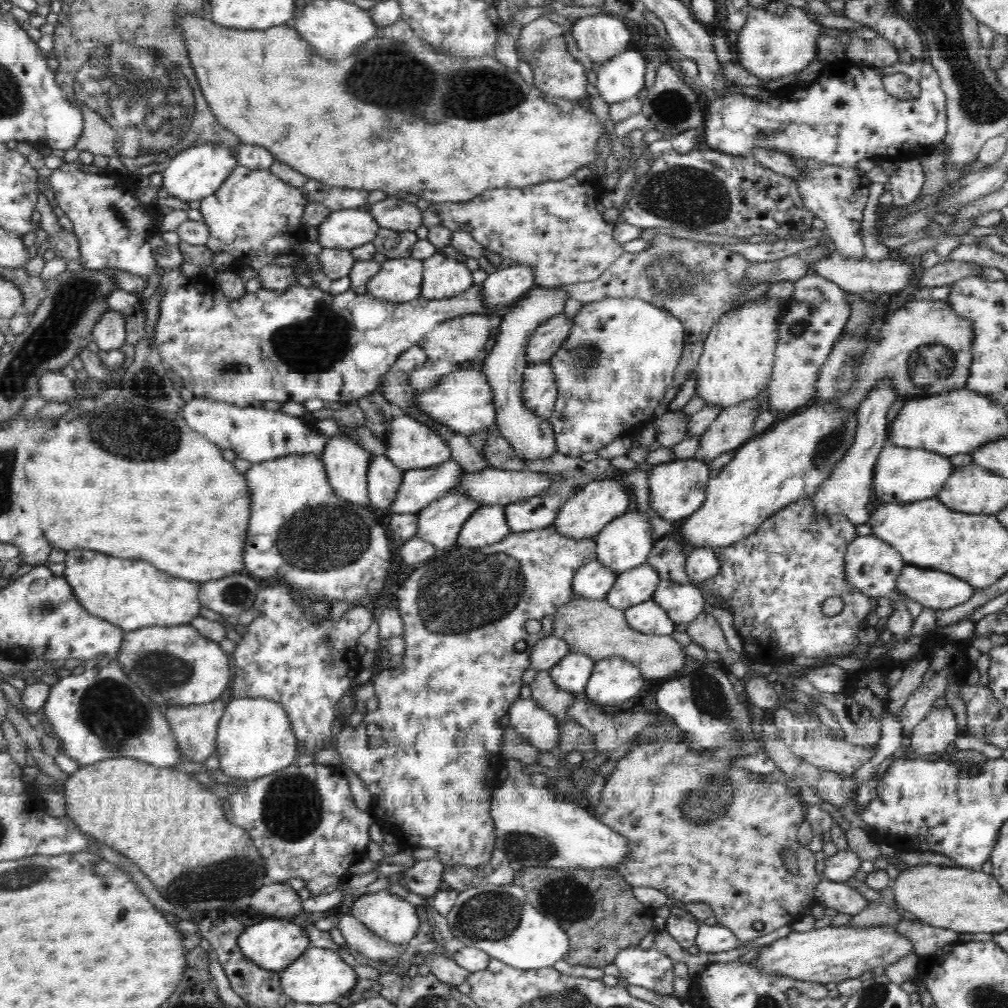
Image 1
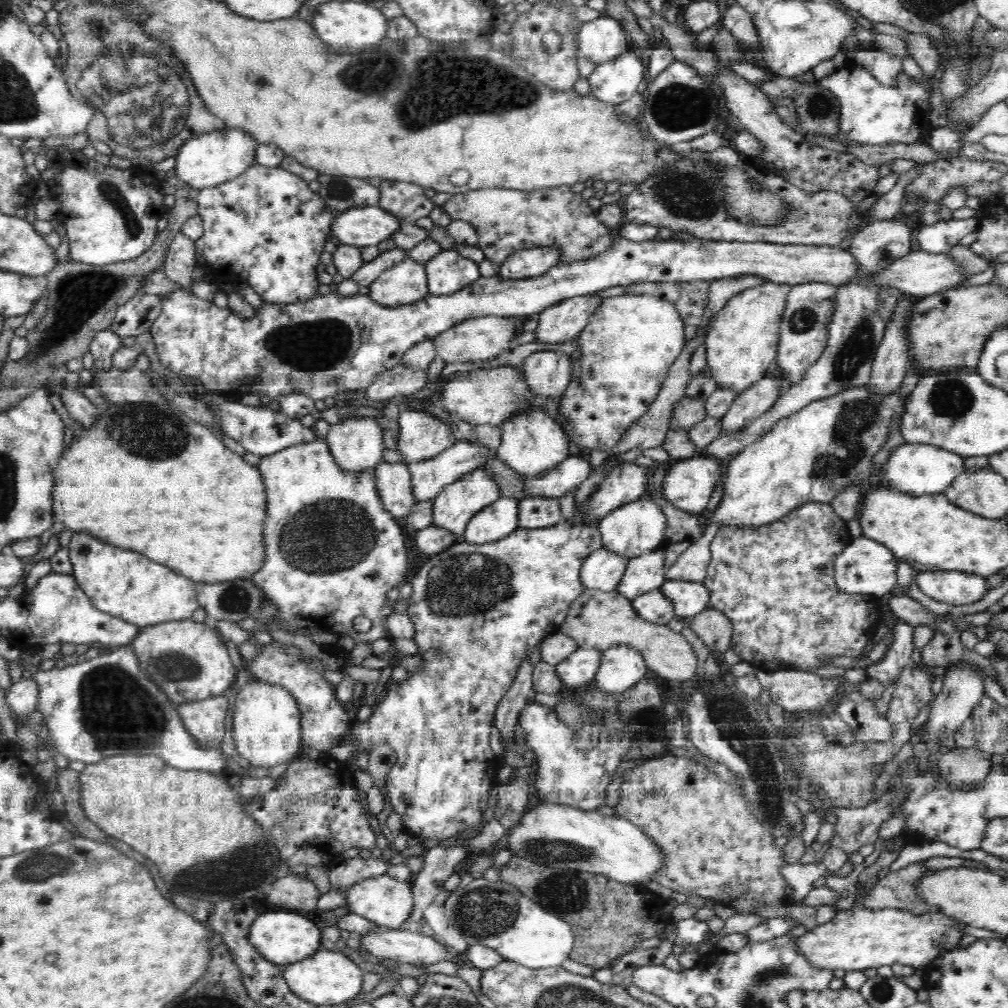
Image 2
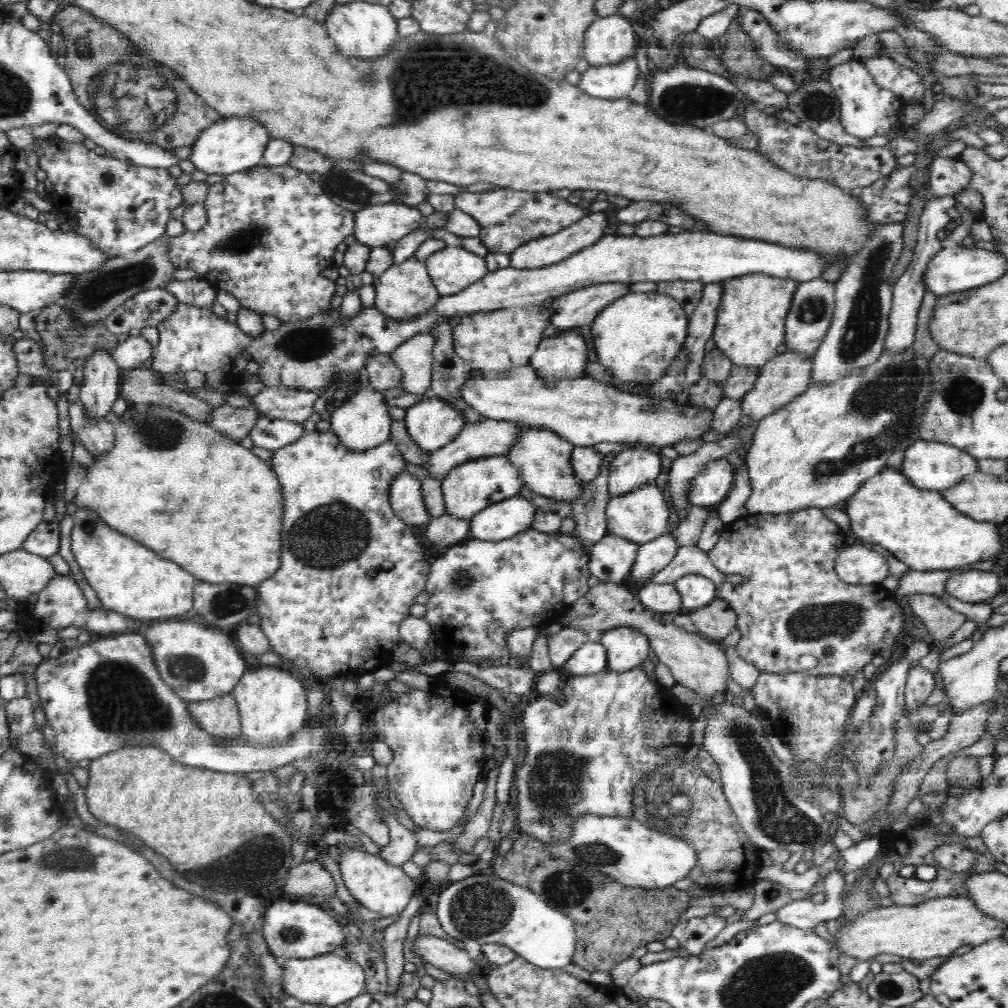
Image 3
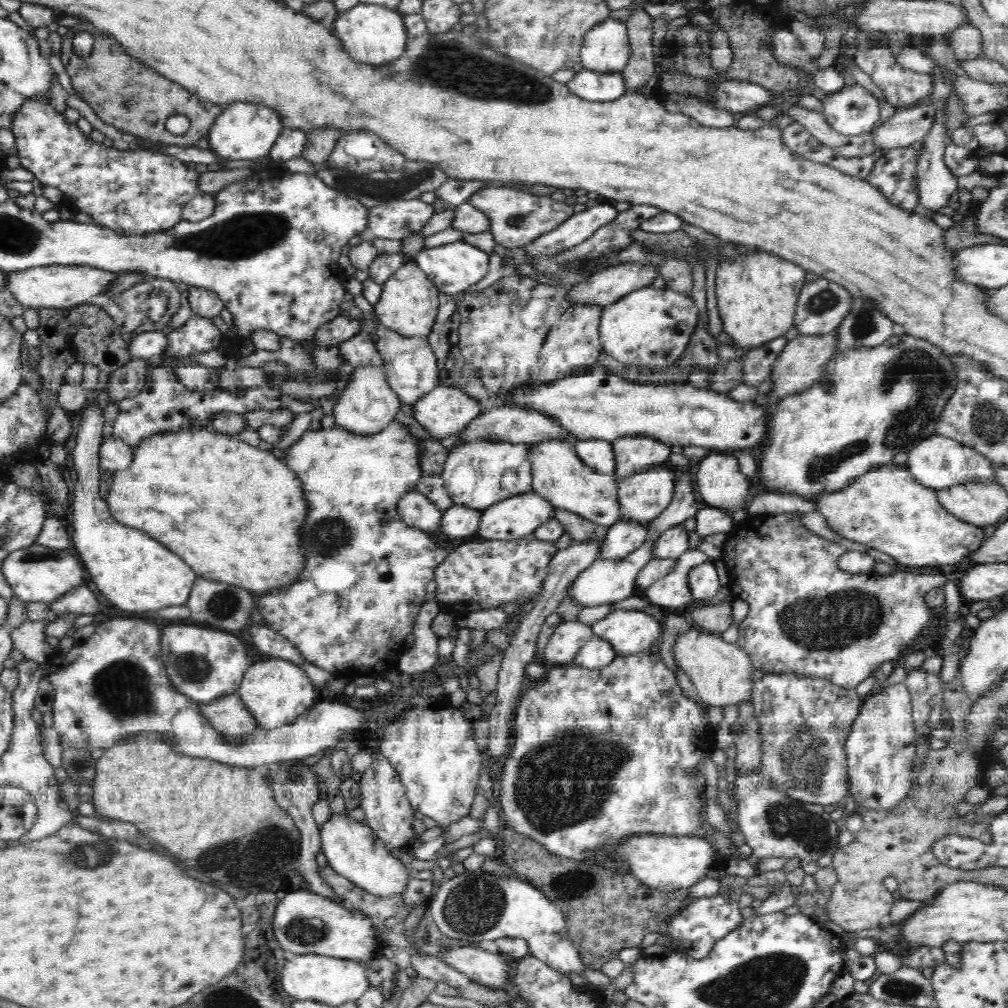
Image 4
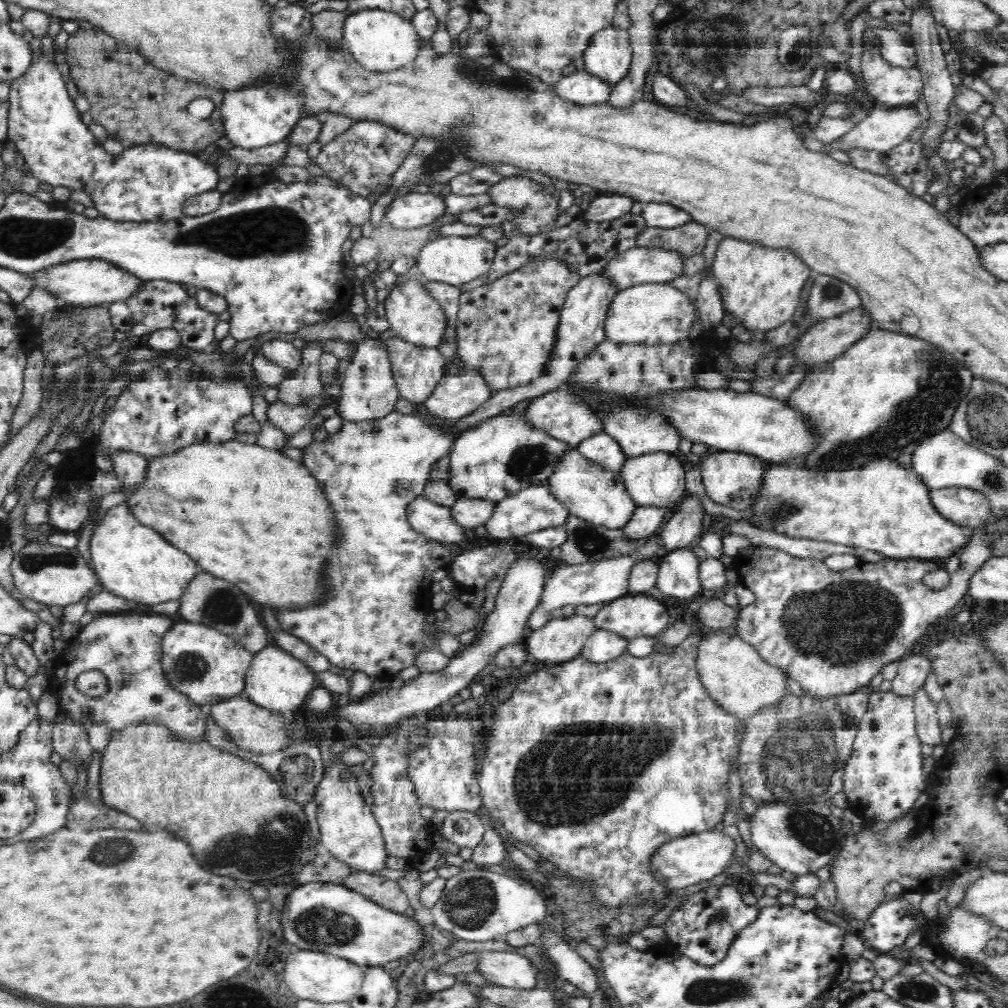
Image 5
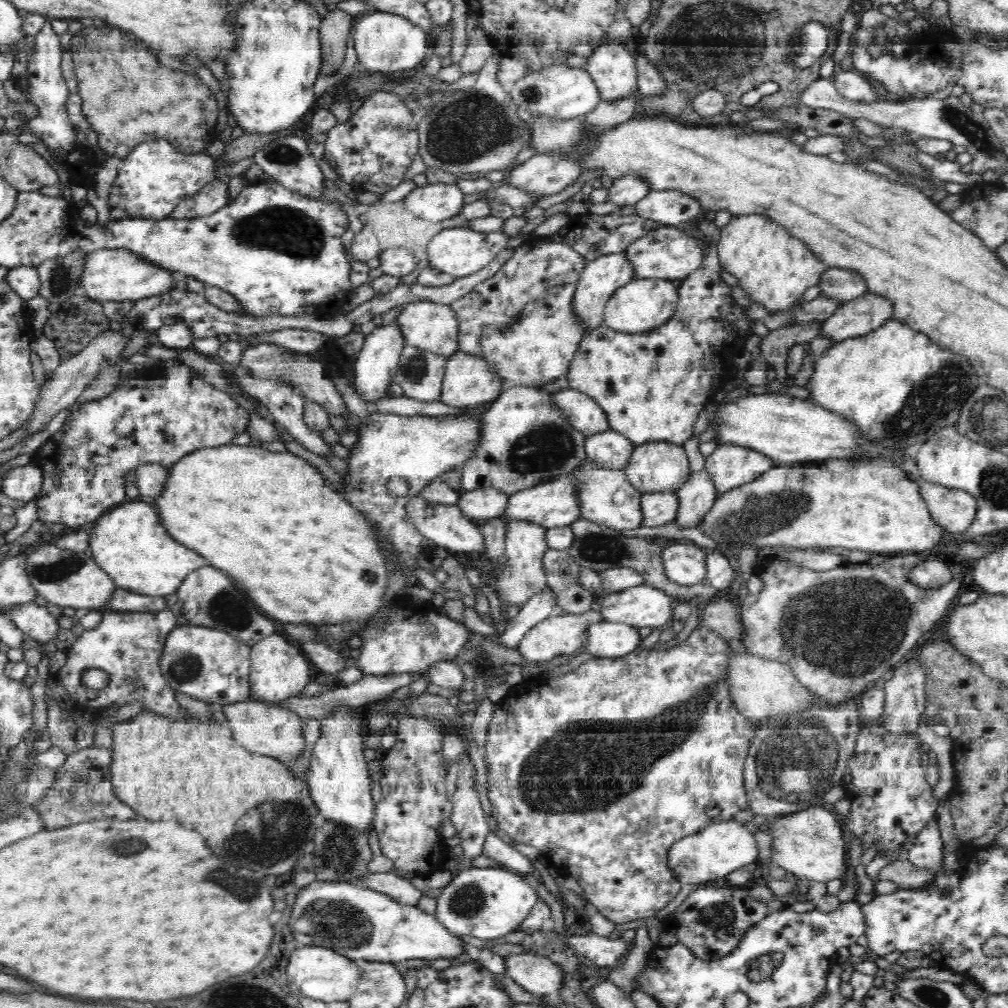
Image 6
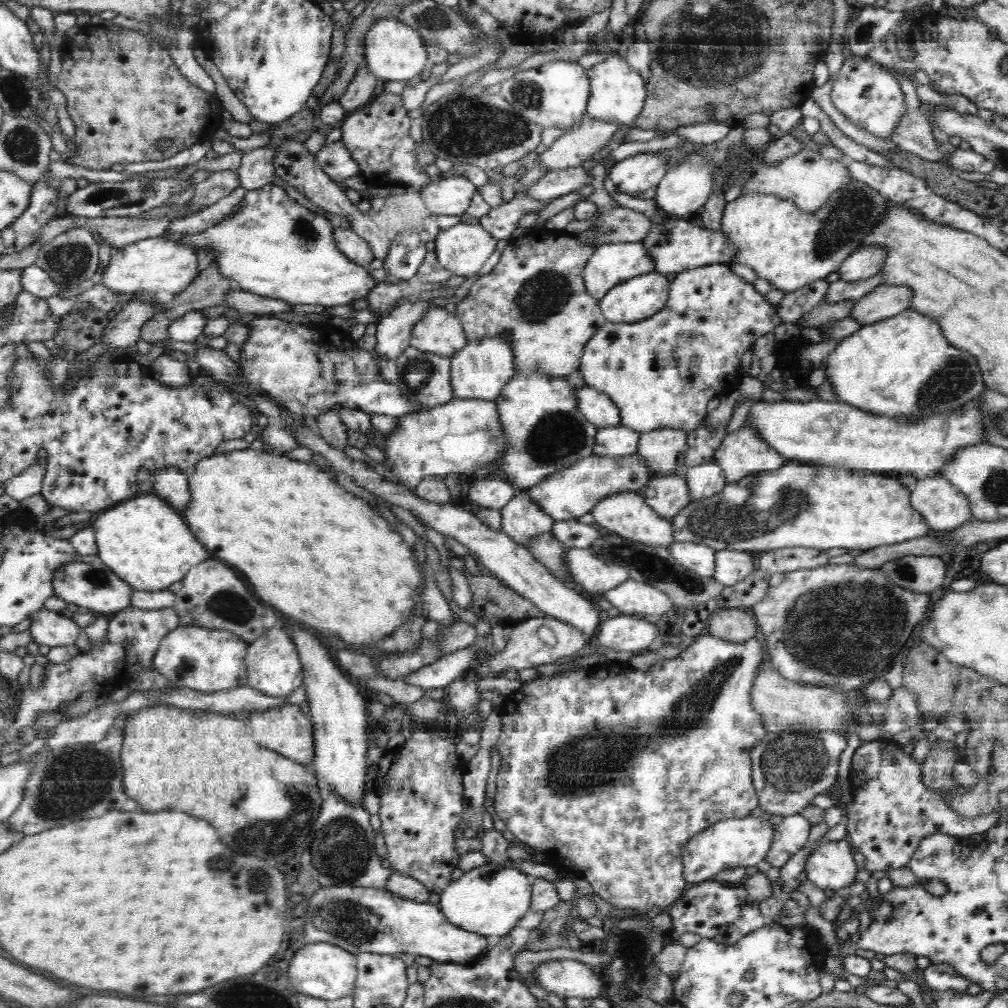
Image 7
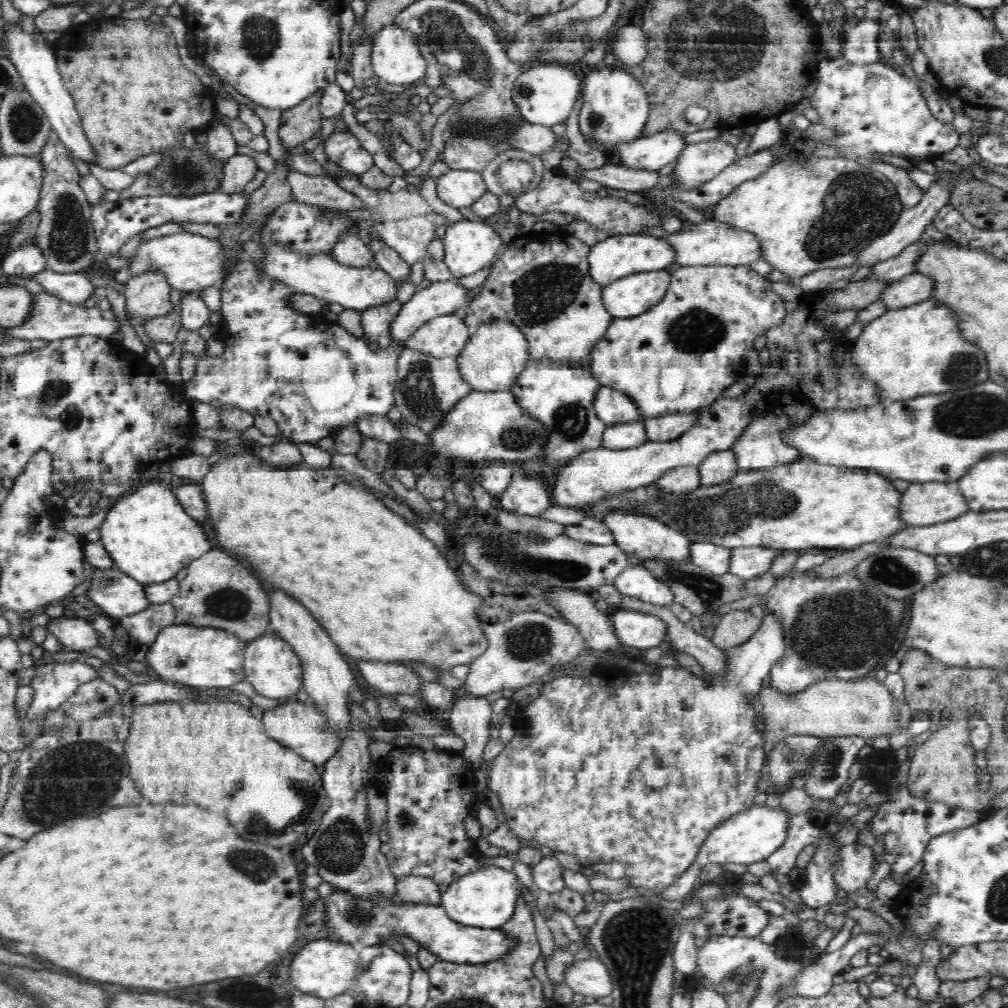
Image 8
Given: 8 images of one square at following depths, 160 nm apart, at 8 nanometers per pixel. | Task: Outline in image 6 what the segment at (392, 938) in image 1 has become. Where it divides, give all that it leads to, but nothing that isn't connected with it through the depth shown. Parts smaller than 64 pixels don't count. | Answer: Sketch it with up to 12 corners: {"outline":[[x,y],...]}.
{"outline":[[362,718],[320,720],[309,791],[324,820],[368,834],[372,781]]}

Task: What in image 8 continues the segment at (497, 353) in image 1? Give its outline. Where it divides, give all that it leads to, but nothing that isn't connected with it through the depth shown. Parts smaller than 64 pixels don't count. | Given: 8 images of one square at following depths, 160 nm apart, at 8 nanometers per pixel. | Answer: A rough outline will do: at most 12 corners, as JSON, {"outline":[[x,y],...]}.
{"outline":[[650,515],[601,520],[626,554],[690,562],[691,539]]}

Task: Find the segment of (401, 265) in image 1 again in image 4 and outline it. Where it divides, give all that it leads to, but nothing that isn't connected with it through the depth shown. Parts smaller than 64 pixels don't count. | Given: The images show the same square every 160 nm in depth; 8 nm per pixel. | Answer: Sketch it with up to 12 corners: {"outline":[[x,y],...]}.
{"outline":[[408,261],[381,285],[380,325],[427,337],[440,291]]}

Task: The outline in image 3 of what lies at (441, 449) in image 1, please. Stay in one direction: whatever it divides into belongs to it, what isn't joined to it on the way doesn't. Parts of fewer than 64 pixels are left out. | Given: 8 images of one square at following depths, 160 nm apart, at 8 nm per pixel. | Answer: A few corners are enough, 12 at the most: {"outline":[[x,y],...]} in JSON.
{"outline":[[429,393],[405,409],[407,433],[426,453],[455,440],[463,411]]}

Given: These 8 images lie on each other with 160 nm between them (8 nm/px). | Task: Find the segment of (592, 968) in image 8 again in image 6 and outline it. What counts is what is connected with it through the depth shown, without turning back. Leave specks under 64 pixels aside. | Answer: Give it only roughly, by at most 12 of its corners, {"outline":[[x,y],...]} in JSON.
{"outline":[[533,953],[505,957],[506,976],[533,995],[558,992],[562,970]]}

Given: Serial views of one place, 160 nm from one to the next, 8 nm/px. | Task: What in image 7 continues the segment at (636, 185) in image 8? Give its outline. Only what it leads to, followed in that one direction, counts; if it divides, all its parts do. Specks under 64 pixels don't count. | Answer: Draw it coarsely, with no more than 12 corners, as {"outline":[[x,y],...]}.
{"outline":[[570,167],[544,174],[528,199],[550,201],[592,184],[592,173]]}

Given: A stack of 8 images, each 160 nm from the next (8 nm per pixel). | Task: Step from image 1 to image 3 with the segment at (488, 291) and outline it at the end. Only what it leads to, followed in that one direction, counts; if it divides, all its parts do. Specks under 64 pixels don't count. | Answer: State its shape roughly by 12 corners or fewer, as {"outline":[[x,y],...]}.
{"outline":[[593,213],[532,240],[510,256],[512,268],[540,268],[593,246],[608,226]]}

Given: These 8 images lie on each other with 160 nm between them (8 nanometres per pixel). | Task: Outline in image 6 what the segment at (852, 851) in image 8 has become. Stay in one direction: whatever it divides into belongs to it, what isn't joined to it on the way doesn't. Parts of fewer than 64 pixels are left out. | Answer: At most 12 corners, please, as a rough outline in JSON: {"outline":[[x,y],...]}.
{"outline":[[836,812],[774,817],[771,862],[805,880],[846,870]]}

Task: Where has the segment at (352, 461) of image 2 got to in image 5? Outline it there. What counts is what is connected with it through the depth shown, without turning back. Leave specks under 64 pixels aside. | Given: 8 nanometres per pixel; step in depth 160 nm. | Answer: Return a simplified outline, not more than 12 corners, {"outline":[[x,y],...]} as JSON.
{"outline":[[357,343],[341,376],[337,414],[384,418],[399,390],[390,348]]}

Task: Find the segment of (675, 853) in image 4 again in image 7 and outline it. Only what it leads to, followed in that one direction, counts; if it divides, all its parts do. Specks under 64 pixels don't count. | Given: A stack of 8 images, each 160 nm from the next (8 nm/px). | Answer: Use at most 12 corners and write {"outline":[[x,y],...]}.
{"outline":[[719,820],[687,842],[690,886],[756,866],[774,836],[768,820]]}

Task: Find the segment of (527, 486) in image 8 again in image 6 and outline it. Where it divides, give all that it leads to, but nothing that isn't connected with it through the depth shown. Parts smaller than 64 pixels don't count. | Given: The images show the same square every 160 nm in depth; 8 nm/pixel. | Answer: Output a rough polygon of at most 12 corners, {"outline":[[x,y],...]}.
{"outline":[[507,521],[501,604],[522,606],[548,588],[548,528]]}

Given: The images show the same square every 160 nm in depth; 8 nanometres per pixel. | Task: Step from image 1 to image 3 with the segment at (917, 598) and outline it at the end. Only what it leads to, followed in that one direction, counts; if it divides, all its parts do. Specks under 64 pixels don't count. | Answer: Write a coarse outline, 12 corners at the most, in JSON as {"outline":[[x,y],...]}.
{"outline":[[971,569],[952,573],[945,592],[964,602],[999,594],[999,577]]}

